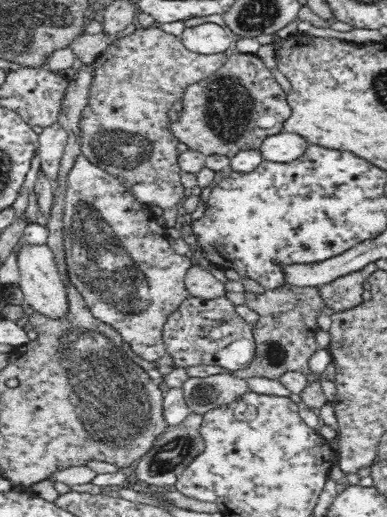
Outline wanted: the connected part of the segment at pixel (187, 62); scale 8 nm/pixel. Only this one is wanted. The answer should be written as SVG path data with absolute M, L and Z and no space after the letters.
M138 27L134 33L116 38L92 63L92 83L88 87L86 107L78 121L82 155L92 164L106 170L106 173L119 178L124 186L141 203L154 205L164 210L162 217L165 229L175 228L178 203L184 202L185 188L180 183L181 169L178 165L178 138L172 136L166 127L170 125L168 111L172 103L182 99L188 85L208 77L224 65L227 56L224 52L212 55L194 53L184 47L180 36L166 33L161 28Z

